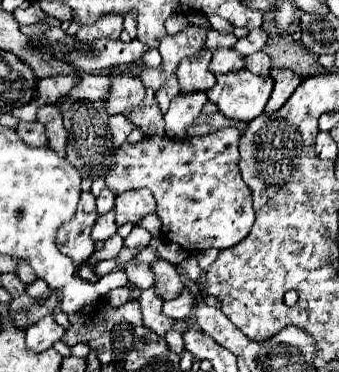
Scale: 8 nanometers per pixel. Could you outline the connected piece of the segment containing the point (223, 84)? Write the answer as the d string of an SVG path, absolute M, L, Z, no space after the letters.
M240 69L228 75L216 75L216 85L208 89L206 95L218 105L220 113L248 123L264 111L272 87L272 77L254 75L248 69Z

